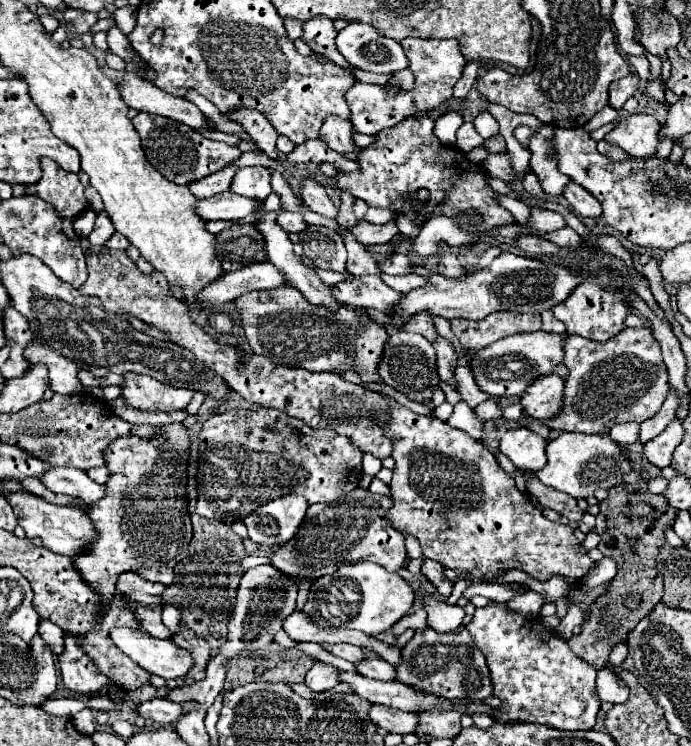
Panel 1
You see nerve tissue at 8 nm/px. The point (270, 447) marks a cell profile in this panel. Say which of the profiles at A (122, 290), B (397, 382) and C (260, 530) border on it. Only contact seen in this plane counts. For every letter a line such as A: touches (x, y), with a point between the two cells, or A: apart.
A: touches (316, 428)
B: apart
C: touches (275, 499)

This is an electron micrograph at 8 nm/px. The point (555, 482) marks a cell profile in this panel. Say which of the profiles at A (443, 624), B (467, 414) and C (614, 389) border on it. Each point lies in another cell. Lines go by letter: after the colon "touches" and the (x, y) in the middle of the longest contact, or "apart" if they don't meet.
A: apart
B: apart
C: touches (585, 433)

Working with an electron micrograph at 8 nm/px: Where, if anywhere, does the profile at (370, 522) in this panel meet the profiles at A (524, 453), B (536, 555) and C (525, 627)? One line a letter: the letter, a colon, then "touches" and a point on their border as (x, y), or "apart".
A: apart
B: touches (390, 519)
C: apart

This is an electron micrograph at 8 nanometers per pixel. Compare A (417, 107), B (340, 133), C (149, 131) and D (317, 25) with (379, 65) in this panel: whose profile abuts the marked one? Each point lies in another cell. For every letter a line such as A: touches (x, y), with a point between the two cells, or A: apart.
A: touches (406, 54)
B: apart
C: apart
D: touches (340, 53)

